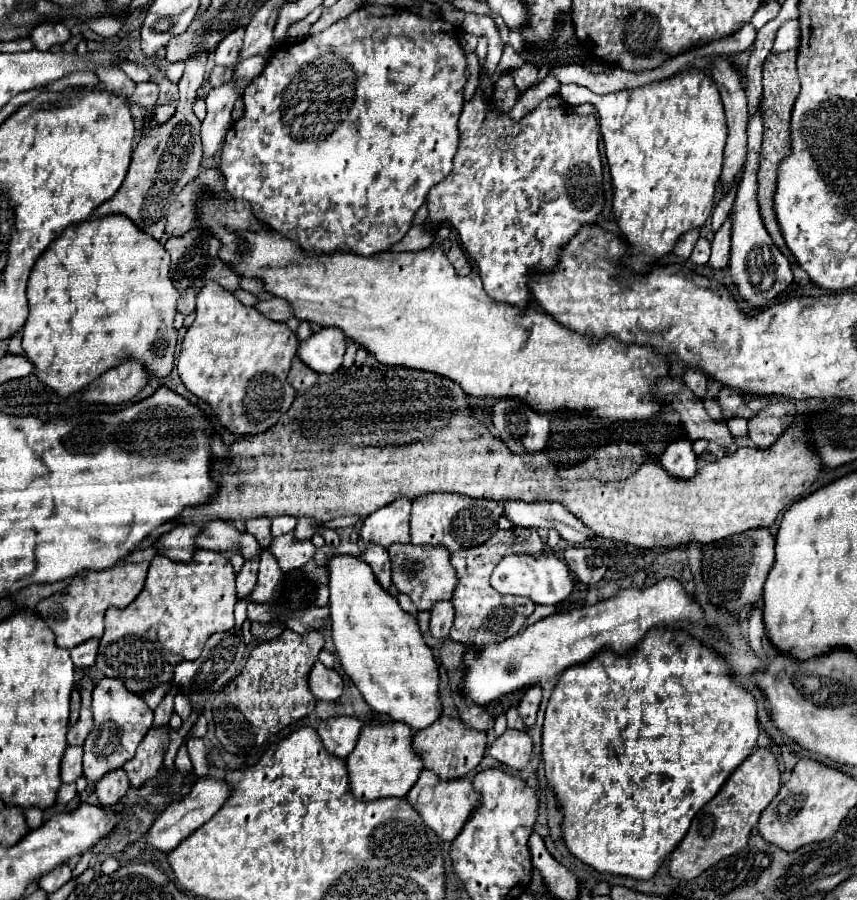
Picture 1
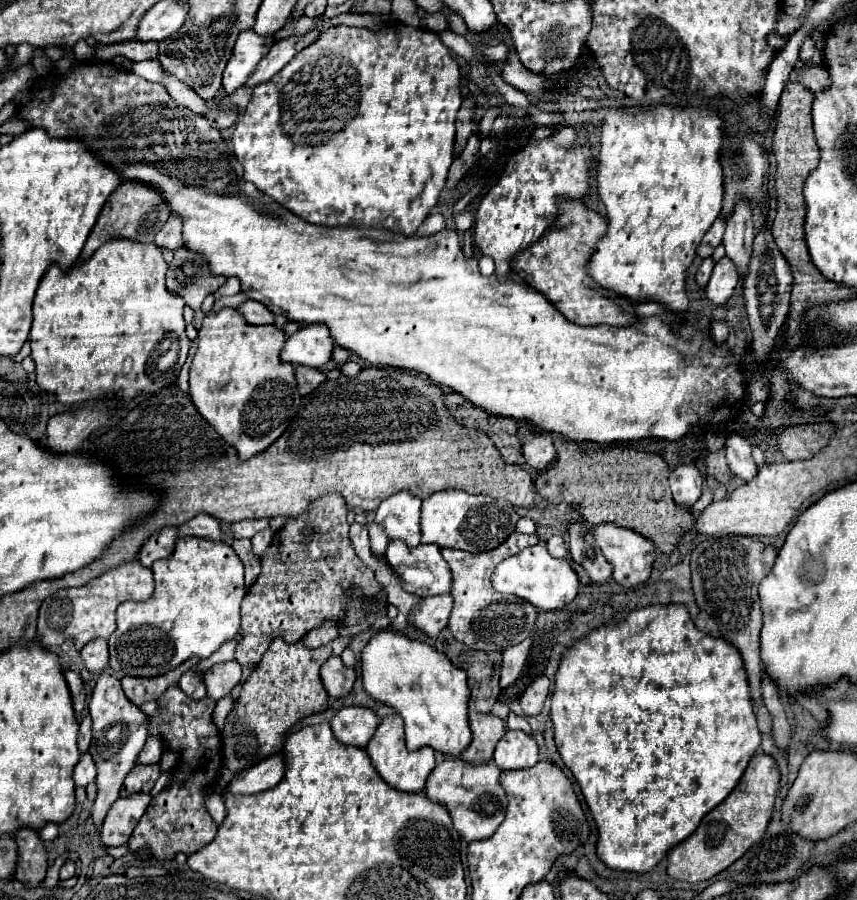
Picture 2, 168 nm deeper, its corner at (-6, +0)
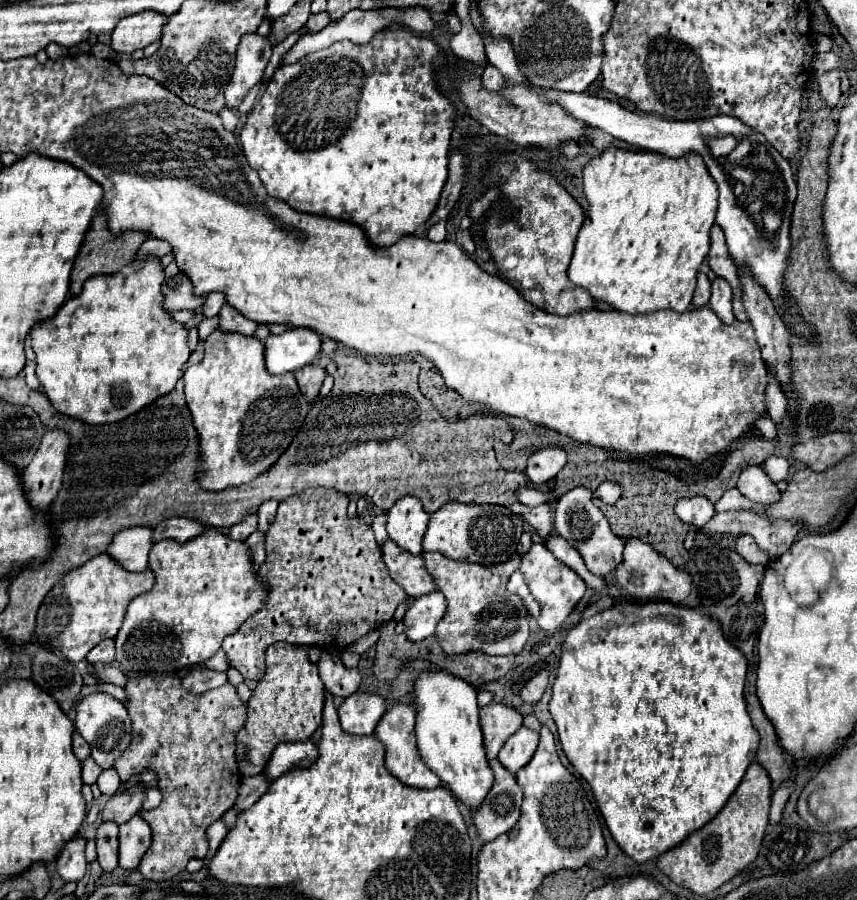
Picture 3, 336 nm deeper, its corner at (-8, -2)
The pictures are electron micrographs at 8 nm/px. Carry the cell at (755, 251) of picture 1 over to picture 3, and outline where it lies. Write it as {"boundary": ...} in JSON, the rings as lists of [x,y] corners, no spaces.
{"boundary":[[[769,375],[769,385],[767,385],[767,413],[775,425],[779,425],[785,419],[787,411],[787,401],[785,395],[781,393],[779,383],[775,381],[773,375]]]}

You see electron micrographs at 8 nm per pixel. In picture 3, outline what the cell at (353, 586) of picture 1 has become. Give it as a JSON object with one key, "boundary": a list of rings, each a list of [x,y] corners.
{"boundary":[[[437,671],[421,673],[415,679],[413,695],[417,707],[415,733],[421,759],[441,777],[441,783],[445,783],[463,805],[471,811],[479,809],[495,779],[483,745],[477,691],[467,681],[447,675],[447,671]]]}

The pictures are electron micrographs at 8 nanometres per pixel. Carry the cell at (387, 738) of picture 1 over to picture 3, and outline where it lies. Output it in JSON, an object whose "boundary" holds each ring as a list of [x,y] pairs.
{"boundary":[[[393,703],[391,709],[385,711],[381,717],[379,725],[375,727],[375,737],[385,745],[387,755],[385,755],[385,765],[393,777],[397,777],[401,783],[417,789],[433,789],[439,787],[439,777],[421,761],[421,755],[417,751],[417,741],[415,741],[415,705],[403,705],[403,703]]]}

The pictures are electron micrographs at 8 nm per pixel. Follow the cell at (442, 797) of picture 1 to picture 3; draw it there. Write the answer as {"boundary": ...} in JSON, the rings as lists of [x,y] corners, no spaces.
{"boundary":[[[491,759],[489,763],[491,763],[491,769],[495,773],[495,785],[489,791],[487,799],[483,801],[483,805],[479,807],[479,811],[473,813],[473,821],[475,821],[479,837],[483,841],[493,841],[495,837],[499,837],[499,835],[507,833],[511,827],[515,827],[515,823],[521,817],[521,801],[523,801],[523,791],[519,787],[515,775],[509,773],[497,759]]]}

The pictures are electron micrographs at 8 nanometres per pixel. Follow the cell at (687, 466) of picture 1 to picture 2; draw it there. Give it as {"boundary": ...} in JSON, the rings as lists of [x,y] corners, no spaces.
{"boundary":[[[681,463],[669,475],[669,487],[675,503],[693,505],[701,495],[701,475],[695,463]]]}

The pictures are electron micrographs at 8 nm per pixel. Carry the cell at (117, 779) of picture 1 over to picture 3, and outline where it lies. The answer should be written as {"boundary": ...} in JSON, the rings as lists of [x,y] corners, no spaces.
{"boundary":[[[139,815],[119,827],[119,867],[133,871],[151,847],[151,827]]]}

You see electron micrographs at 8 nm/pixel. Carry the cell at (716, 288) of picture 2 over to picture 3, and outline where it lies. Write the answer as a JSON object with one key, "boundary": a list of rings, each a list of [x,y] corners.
{"boundary":[[[715,279],[713,281],[713,293],[711,293],[711,301],[709,301],[709,307],[719,315],[719,319],[725,323],[725,325],[731,325],[735,321],[735,315],[733,315],[733,297],[731,297],[731,287],[725,279]]]}

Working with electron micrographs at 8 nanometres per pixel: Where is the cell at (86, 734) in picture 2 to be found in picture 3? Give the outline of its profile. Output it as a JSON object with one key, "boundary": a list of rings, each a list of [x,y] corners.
{"boundary":[[[75,733],[75,735],[73,735],[73,753],[75,753],[75,757],[77,757],[81,763],[89,757],[89,747],[87,747],[87,741],[85,741],[79,733]]]}

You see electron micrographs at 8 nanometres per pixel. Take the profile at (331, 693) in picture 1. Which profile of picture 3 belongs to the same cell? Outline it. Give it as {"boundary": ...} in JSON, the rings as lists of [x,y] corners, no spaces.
{"boundary":[[[331,651],[321,653],[321,661],[317,663],[321,681],[331,695],[349,697],[359,689],[361,673],[357,669],[347,669],[341,663],[339,655],[331,655]]]}

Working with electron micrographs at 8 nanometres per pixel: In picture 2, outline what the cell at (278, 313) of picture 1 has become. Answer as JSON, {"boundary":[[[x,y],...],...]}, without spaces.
{"boundary":[[[245,301],[237,309],[245,317],[245,321],[249,321],[251,325],[269,325],[275,319],[275,315],[265,305],[261,305],[259,301]]]}

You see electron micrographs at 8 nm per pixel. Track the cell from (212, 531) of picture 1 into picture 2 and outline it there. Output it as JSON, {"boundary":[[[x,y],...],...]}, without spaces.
{"boundary":[[[199,515],[199,517],[193,517],[191,521],[187,521],[185,525],[181,525],[179,535],[191,535],[191,537],[201,537],[201,539],[209,539],[209,541],[221,541],[223,531],[221,531],[221,525],[215,517]]]}

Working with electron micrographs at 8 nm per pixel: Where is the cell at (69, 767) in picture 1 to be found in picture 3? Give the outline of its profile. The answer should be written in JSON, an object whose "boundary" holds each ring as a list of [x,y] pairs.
{"boundary":[[[89,757],[89,759],[83,763],[83,781],[85,781],[87,785],[93,785],[93,783],[97,781],[97,777],[99,777],[101,771],[103,771],[103,769]]]}

